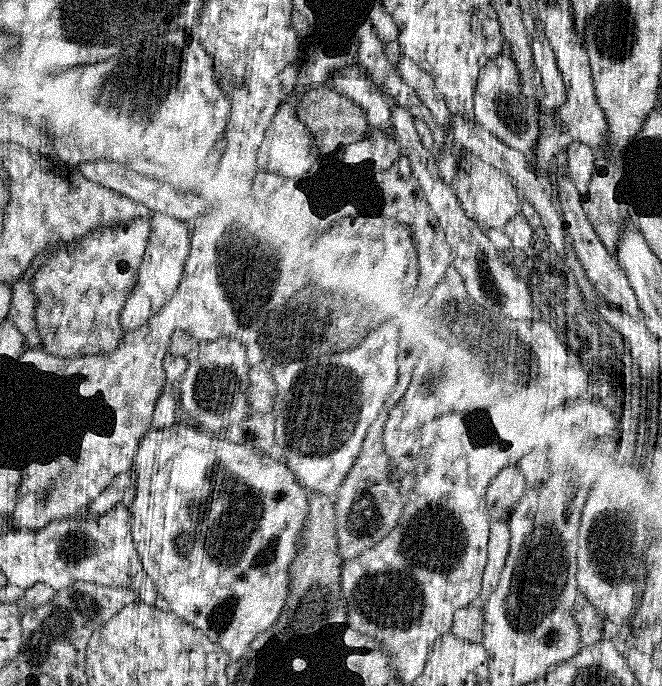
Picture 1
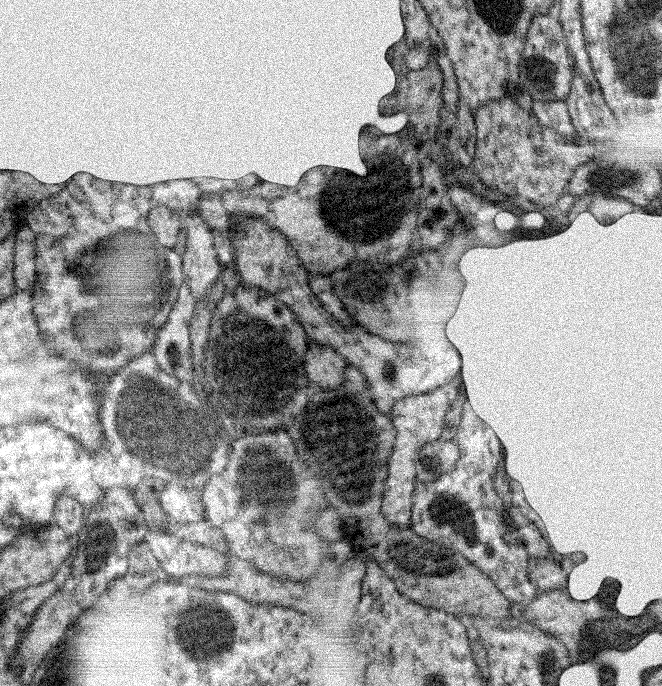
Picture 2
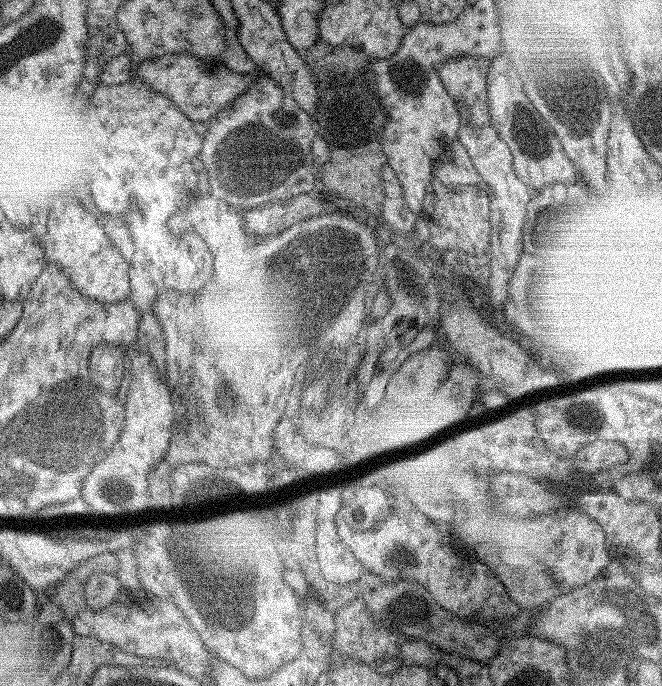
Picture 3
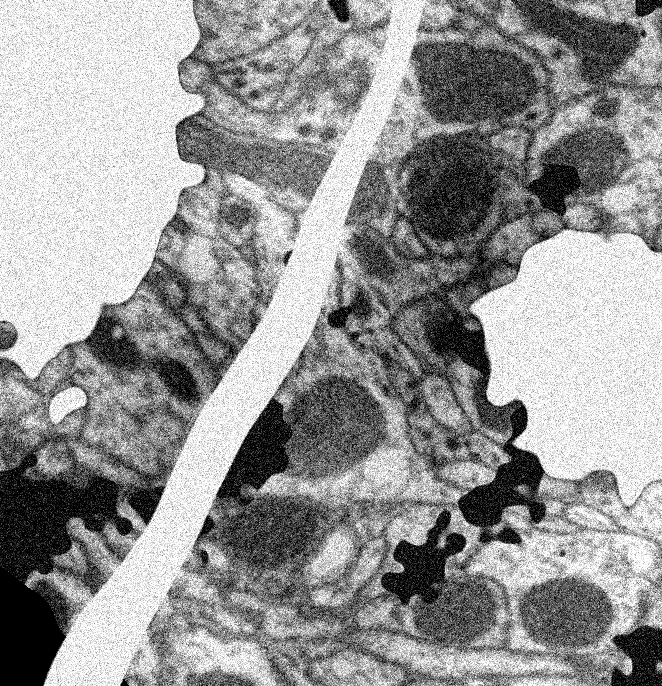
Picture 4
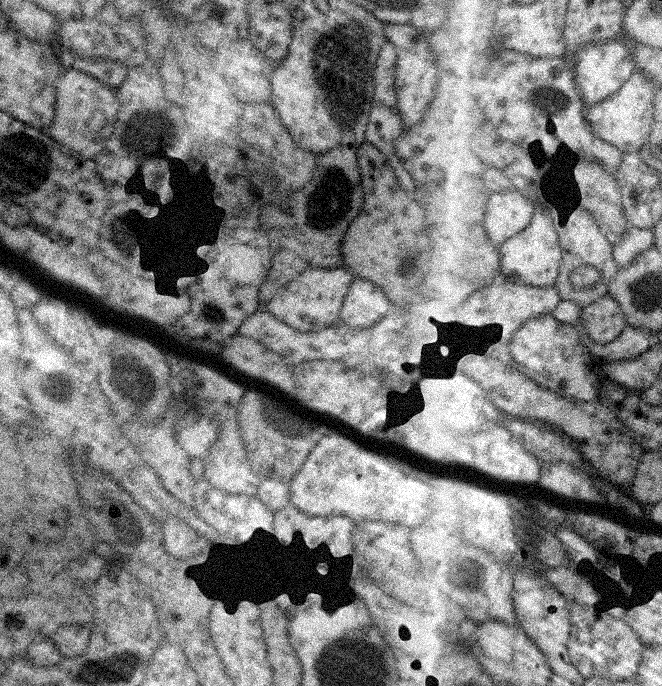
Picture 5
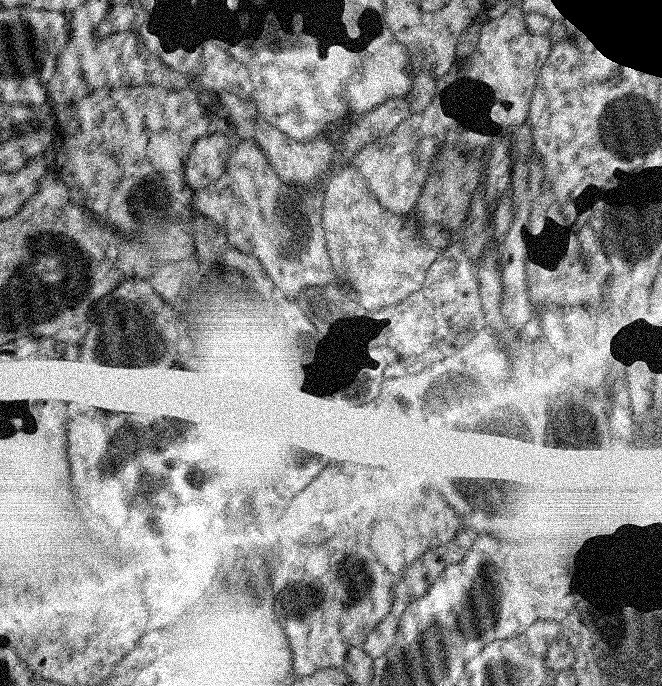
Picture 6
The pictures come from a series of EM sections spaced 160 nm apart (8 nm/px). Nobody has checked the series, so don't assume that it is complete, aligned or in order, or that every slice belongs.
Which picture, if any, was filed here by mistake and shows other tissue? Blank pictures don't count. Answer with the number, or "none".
5

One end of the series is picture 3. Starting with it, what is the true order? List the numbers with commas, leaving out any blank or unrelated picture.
3, 2, 4, 6, 1

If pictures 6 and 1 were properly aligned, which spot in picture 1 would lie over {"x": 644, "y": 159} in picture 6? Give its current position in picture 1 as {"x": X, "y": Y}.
{"x": 499, "y": 48}

